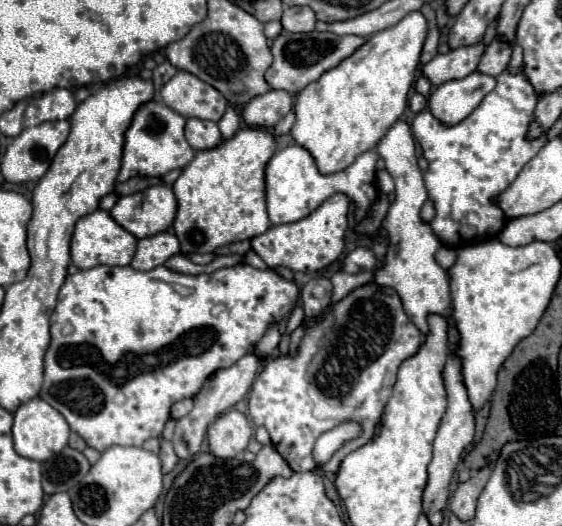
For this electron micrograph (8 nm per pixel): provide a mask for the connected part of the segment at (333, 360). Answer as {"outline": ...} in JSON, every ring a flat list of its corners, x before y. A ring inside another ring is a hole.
{"outline":[[364,285,352,293,348,293,342,301,330,307,330,311,324,315,322,323,312,325,312,321,306,327,306,335,300,343,298,357,276,357,266,363,262,373,256,377,250,395,248,395,248,413,256,425,262,425,268,429,272,445,276,451,286,459,286,463,292,467,292,471,314,471,318,465,312,457,312,449,316,439,347,421,355,421,362,425,362,433,358,439,346,441,328,463,320,467,324,473,336,473,340,461,354,449,368,443,374,433,376,425,380,421,382,409,390,397,392,385,396,383,396,371,400,363,414,355,422,343,422,333,410,319,406,317,402,303,394,289,390,287,376,287,376,285]]}

